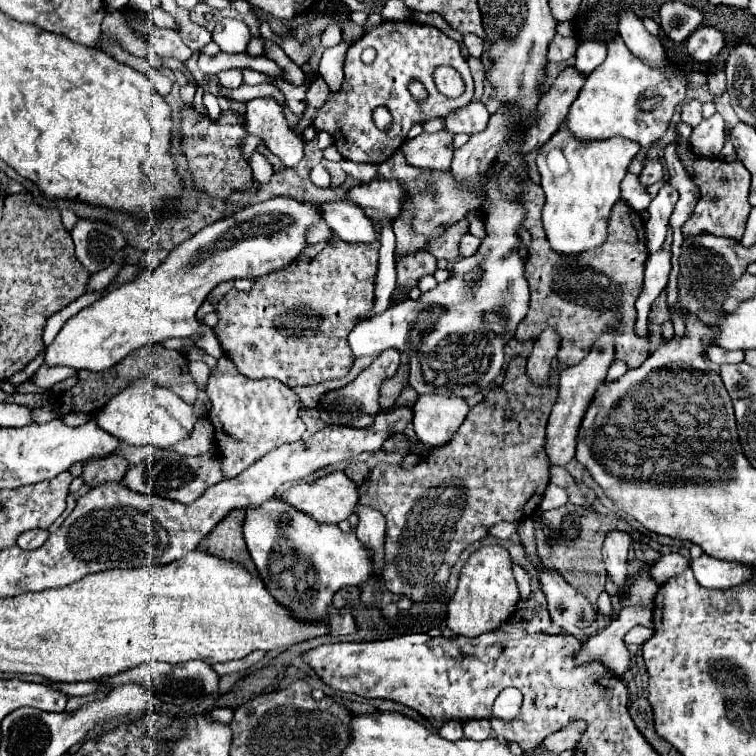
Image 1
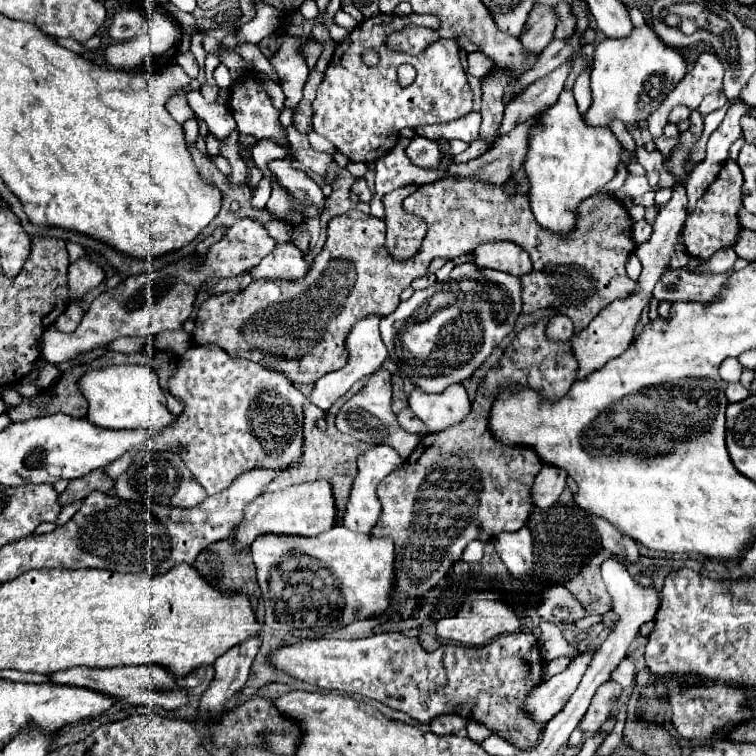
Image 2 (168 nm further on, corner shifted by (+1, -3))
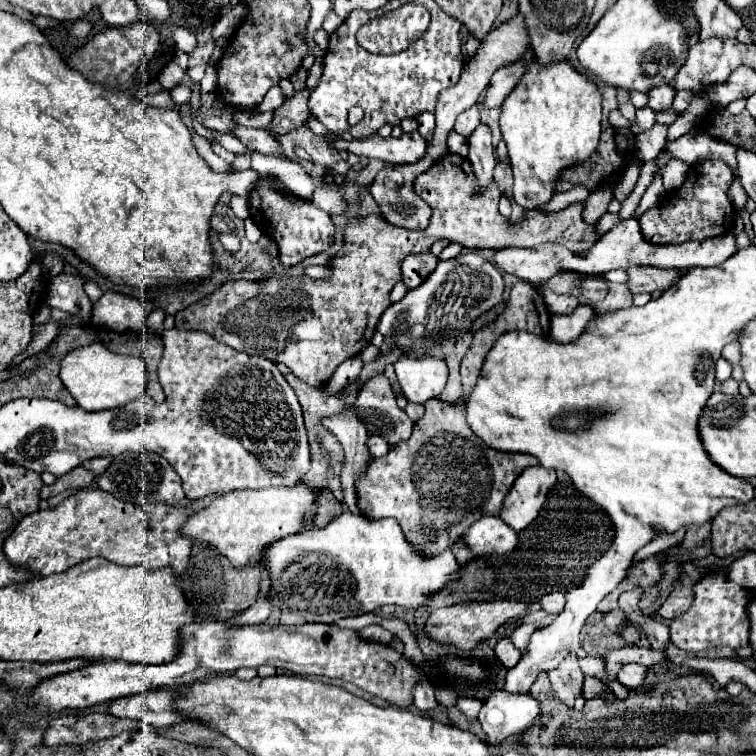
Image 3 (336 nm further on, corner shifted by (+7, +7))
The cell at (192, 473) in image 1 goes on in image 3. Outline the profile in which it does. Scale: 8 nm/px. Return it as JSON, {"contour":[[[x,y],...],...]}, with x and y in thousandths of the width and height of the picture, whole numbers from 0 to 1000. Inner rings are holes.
{"contour":[[[159,601],[159,603],[153,603],[148,608],[148,614],[143,616],[143,622],[130,632],[130,646],[138,648],[138,651],[146,651],[148,656],[153,656],[159,661],[180,664],[180,667],[193,667],[193,664],[233,667],[243,659],[238,630],[230,624],[230,619],[222,614],[222,608],[217,608],[212,601],[204,601],[201,608],[196,606],[196,611],[193,608],[188,611],[185,601]]]}

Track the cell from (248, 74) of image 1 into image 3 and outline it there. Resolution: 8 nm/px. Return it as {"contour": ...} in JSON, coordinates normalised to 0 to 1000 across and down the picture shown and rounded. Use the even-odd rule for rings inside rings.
{"contour":[[[360,114],[360,116],[352,122],[349,132],[344,135],[341,146],[344,146],[344,148],[352,148],[352,146],[365,146],[365,143],[370,143],[373,138],[376,138],[376,127],[373,127],[370,114]]]}

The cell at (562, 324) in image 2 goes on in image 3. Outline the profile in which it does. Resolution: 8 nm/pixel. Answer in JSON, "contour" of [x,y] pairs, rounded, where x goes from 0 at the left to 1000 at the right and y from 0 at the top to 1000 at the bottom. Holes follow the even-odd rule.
{"contour":[[[714,381],[714,389],[720,392],[720,399],[728,405],[728,410],[733,415],[757,415],[762,410],[762,405],[767,402],[762,392],[751,392],[751,389],[733,389],[728,381]]]}

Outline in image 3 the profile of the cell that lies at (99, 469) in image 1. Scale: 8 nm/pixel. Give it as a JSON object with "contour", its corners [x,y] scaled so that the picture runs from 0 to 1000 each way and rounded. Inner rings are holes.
{"contour":[[[106,616],[106,619],[98,619],[95,624],[90,624],[90,627],[74,632],[71,640],[66,640],[66,643],[56,643],[56,648],[53,648],[53,659],[56,659],[56,661],[63,661],[66,656],[82,653],[82,651],[87,651],[87,648],[116,646],[116,643],[122,643],[122,638],[124,638],[122,624],[116,624],[114,619]]]}

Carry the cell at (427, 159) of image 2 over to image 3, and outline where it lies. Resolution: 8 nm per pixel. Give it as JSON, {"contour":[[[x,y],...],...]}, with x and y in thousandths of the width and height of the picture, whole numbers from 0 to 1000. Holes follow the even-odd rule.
{"contour":[[[542,175],[532,177],[529,183],[513,183],[513,185],[495,177],[481,185],[452,188],[452,198],[468,201],[474,206],[500,209],[516,217],[545,217],[561,206],[563,185],[556,180],[556,175]]]}

